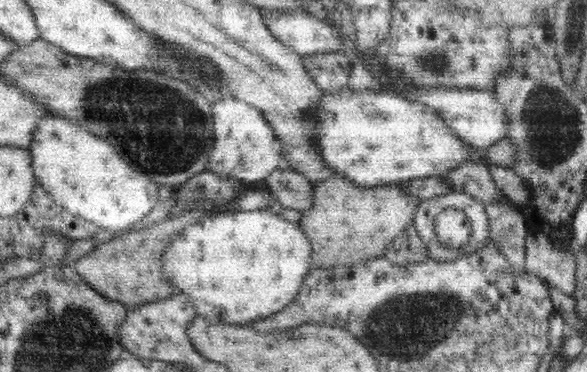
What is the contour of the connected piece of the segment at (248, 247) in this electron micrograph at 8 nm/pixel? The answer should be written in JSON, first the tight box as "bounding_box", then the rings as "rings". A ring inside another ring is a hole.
{"bounding_box":[162,210,312,326],"rings":[[[269,210],[255,211],[225,211],[225,213],[207,214],[197,223],[186,227],[177,237],[167,246],[165,250],[162,275],[172,283],[173,290],[184,293],[188,300],[193,304],[198,316],[206,317],[211,323],[223,323],[225,325],[247,326],[251,321],[259,321],[265,317],[281,311],[285,306],[291,304],[295,299],[300,287],[303,285],[305,276],[312,268],[312,245],[307,239],[305,232],[299,223],[287,221],[280,214],[272,214]]]}

